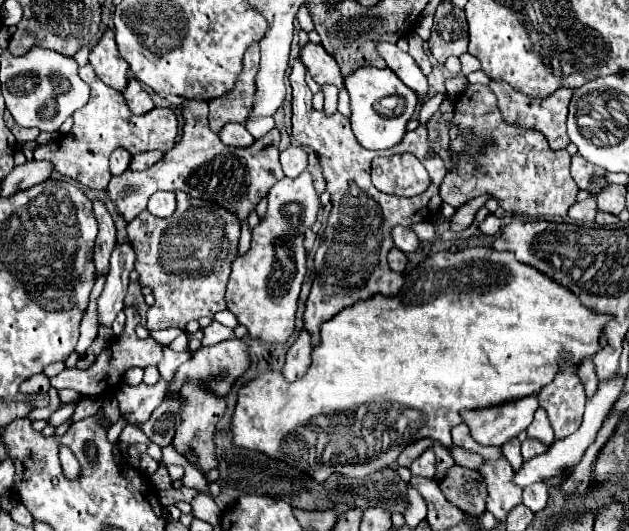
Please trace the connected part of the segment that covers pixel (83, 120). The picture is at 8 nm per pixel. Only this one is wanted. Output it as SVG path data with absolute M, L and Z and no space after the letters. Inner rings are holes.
M86 65L78 71L82 81L90 85L90 99L88 103L74 113L74 125L70 135L38 145L34 149L34 159L38 161L50 161L54 165L54 171L78 181L84 187L90 189L106 189L106 183L110 181L110 171L108 171L108 157L114 149L122 147L128 149L128 153L144 153L152 149L162 149L168 151L176 145L176 135L178 135L178 119L172 109L168 107L154 107L152 111L144 115L134 115L124 103L124 97L120 91L104 85L92 65Z

